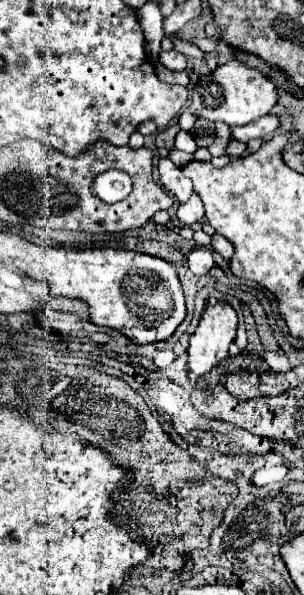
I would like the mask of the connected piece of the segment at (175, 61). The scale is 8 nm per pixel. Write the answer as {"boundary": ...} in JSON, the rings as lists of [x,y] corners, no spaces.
{"boundary":[[[169,50],[169,52],[159,54],[159,62],[169,70],[185,70],[185,60],[187,60],[187,56],[177,50]]]}

